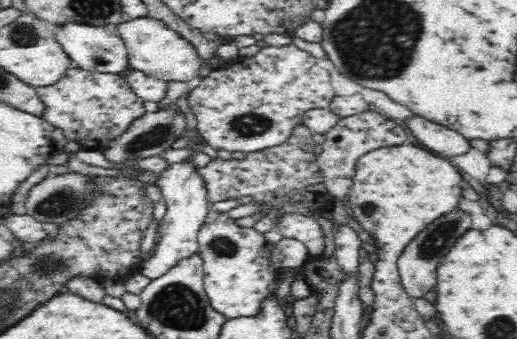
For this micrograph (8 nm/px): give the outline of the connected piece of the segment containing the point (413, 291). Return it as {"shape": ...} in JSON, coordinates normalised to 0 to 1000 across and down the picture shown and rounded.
{"shape":[[[870,625],[855,643],[847,643],[847,655],[839,655],[839,667],[828,667],[828,678],[816,684],[801,702],[801,714],[793,714],[785,743],[768,773],[776,835],[785,861],[801,879],[824,879],[824,867],[839,861],[843,850],[843,791],[851,785],[855,761],[870,743],[870,732],[878,726],[878,714],[901,684],[909,678],[911,643],[890,625]]]}

